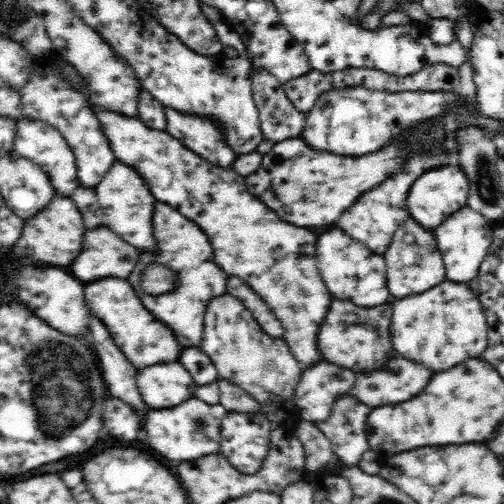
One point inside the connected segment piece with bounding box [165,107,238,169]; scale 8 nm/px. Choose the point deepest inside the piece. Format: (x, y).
(202, 136)

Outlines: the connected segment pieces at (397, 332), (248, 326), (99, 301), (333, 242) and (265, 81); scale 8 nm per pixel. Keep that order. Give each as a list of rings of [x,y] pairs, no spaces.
[[[445,281],[428,292],[394,302],[392,346],[400,356],[420,362],[434,372],[445,371],[482,356],[488,346],[488,322],[479,298],[466,284]]]
[[[231,295],[208,300],[204,310],[204,333],[198,348],[216,364],[220,378],[243,388],[262,405],[262,413],[277,427],[282,422],[299,422],[300,412],[294,404],[294,390],[302,369],[283,338],[274,339],[258,325],[243,302]]]
[[[120,278],[99,279],[88,284],[84,288],[86,292],[86,304],[91,310],[92,316],[102,320],[102,324],[110,330],[116,346],[124,352],[124,356],[136,366],[146,368],[152,364],[164,364],[178,360],[182,346],[176,342],[170,328],[166,328],[162,322],[158,322],[140,302],[140,298],[134,294],[132,286]]]
[[[336,228],[336,230],[330,230],[326,234],[320,236],[318,240],[318,246],[316,246],[316,263],[318,265],[318,271],[325,282],[326,289],[332,296],[346,299],[350,296],[360,296],[360,282],[364,278],[368,278],[372,272],[380,274],[384,278],[386,274],[386,264],[384,264],[384,258],[370,252],[364,244],[356,242],[351,236],[348,236],[344,230]]]
[[[252,66],[251,79],[263,140],[279,143],[299,138],[306,122],[306,114],[296,109],[286,96],[283,83],[260,66]]]

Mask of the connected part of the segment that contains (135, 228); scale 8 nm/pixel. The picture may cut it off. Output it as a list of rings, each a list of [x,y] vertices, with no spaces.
[[[118,162],[112,163],[110,170],[104,175],[104,180],[96,188],[98,204],[104,212],[103,225],[112,228],[116,234],[120,234],[126,242],[142,248],[141,251],[155,252],[157,250],[152,218],[154,214],[156,197],[150,192],[144,179],[136,172],[136,169]]]

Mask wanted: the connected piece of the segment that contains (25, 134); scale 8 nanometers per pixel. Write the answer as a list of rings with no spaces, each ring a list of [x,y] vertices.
[[[24,117],[17,121],[15,135],[13,150],[18,155],[37,164],[48,175],[56,194],[72,196],[74,190],[78,188],[76,157],[62,133],[41,120]]]

